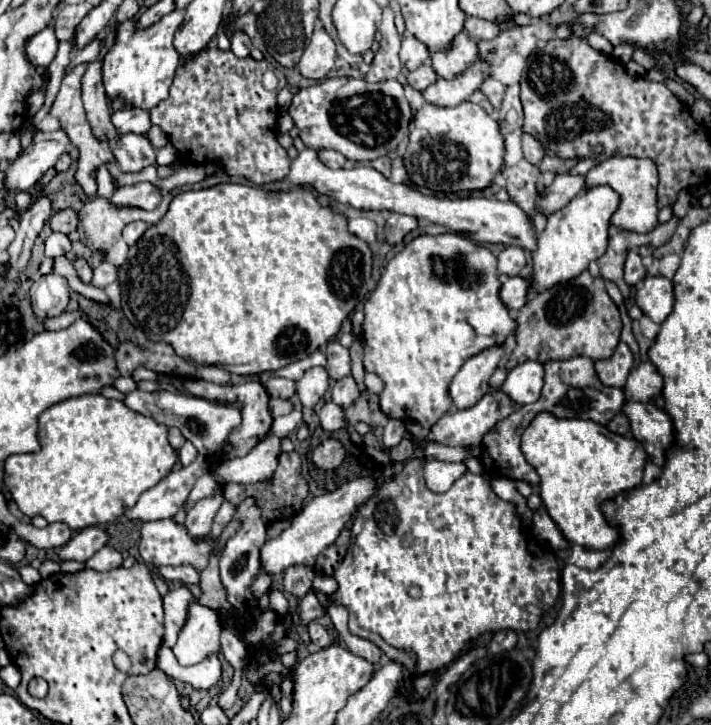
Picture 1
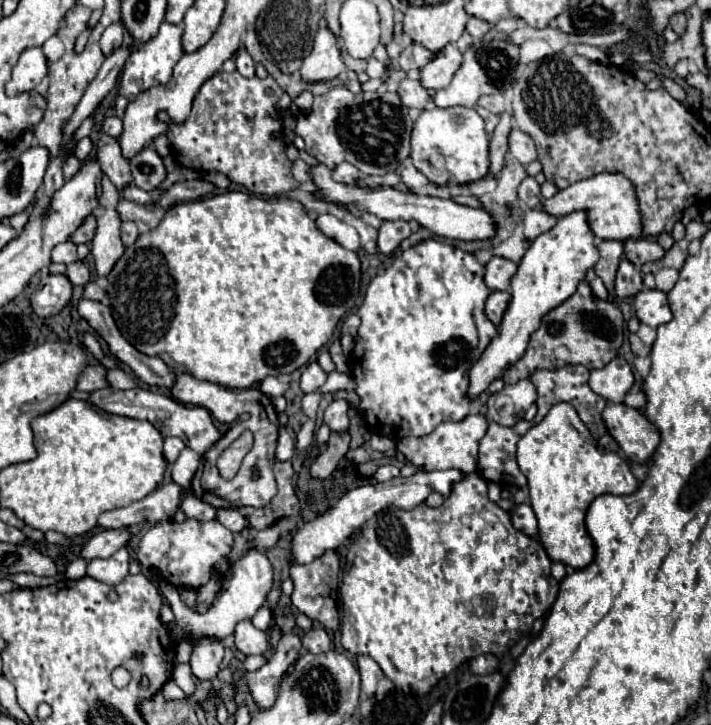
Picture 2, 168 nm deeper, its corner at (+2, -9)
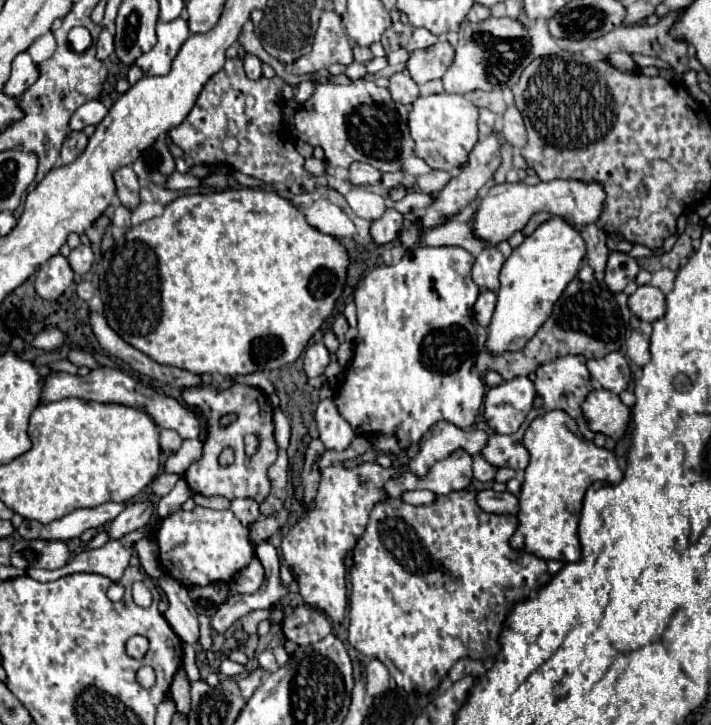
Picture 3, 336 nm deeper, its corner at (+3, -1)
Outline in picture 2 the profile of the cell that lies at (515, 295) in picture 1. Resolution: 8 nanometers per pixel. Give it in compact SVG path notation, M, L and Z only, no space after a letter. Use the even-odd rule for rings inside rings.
M492 292L486 300L486 316L498 326L504 318L504 312L510 304L510 294L508 292Z

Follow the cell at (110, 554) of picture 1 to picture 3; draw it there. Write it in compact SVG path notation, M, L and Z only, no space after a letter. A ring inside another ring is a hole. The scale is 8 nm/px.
M151 526L131 532L119 540L111 538L101 548L83 550L71 562L67 562L63 568L57 568L57 570L29 568L27 574L39 582L51 582L51 580L57 580L57 578L63 578L69 574L77 574L77 572L93 572L93 574L101 574L101 576L107 576L113 582L117 582L123 576L123 570L129 566L129 560L133 556L133 544L143 536L151 536Z

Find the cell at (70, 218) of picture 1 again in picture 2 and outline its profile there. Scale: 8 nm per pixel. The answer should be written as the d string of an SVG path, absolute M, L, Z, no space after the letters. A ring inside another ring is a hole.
M88 216L84 218L84 222L78 226L78 230L70 236L70 240L74 244L80 244L80 242L90 242L94 238L94 228L96 228L96 220L94 216Z

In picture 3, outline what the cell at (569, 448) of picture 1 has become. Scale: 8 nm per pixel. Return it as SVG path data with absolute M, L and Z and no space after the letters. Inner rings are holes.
M551 410L537 416L529 424L523 444L531 460L525 468L525 480L519 492L519 526L511 538L511 546L519 550L521 544L523 552L537 554L543 560L577 562L581 558L577 524L585 490L597 480L609 484L621 482L623 472L617 466L615 454L577 436L575 422L563 410Z

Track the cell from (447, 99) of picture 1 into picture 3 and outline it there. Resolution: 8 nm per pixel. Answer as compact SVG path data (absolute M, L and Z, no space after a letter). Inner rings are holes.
M487 18L485 22L479 24L471 24L465 22L459 30L459 42L455 46L455 60L449 66L449 70L443 76L443 86L445 92L449 94L465 94L471 90L495 90L497 86L511 86L523 72L523 68L531 62L531 40L529 40L529 32L527 28L513 18Z

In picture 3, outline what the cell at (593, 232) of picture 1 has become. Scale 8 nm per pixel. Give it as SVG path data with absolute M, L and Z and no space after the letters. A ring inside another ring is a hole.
M563 218L547 220L531 236L527 236L521 246L513 248L511 256L501 268L501 286L497 290L497 306L489 324L487 350L501 354L505 350L523 348L525 342L533 338L539 326L549 318L553 304L579 272L583 256L585 242L581 234Z

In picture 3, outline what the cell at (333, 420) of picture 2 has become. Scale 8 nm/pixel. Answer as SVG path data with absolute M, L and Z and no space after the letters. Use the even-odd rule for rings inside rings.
M325 398L319 402L315 410L315 420L321 434L319 438L325 444L325 448L335 450L335 452L349 448L349 444L355 438L355 432L349 426L349 422L337 412L337 406L333 404L331 398Z

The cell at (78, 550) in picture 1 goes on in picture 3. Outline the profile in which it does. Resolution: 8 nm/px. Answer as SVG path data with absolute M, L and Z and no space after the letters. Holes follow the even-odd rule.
M151 502L127 504L127 508L111 522L109 536L111 538L123 538L125 534L145 526L151 520L151 516L153 516L153 504Z

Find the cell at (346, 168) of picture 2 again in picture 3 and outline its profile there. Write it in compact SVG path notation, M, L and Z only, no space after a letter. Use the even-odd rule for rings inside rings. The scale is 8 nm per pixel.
M353 162L349 168L349 182L355 186L375 186L381 184L381 170L363 164L363 162Z

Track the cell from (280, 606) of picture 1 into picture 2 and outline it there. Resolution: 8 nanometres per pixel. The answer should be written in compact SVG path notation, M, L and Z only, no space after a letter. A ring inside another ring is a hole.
M242 620L236 624L236 648L250 654L266 654L270 650L270 634L266 630L258 630L250 620Z

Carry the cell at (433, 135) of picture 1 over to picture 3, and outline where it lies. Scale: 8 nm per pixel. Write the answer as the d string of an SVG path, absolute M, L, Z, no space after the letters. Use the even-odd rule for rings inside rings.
M429 94L419 96L411 104L409 130L415 140L415 154L435 170L461 168L467 162L471 148L477 144L479 112L465 96L459 94Z

